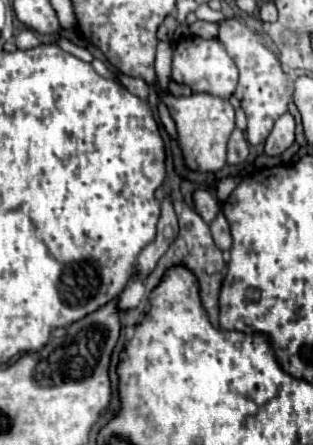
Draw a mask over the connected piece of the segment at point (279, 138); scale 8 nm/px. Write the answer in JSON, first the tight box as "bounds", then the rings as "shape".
{"bounds":[265,112,295,156],"shape":[[[287,112],[287,114],[283,114],[283,116],[275,122],[271,134],[267,136],[267,140],[265,140],[265,154],[269,154],[269,156],[279,156],[279,154],[283,154],[293,142],[295,142],[295,120],[293,120],[293,116]]]}

